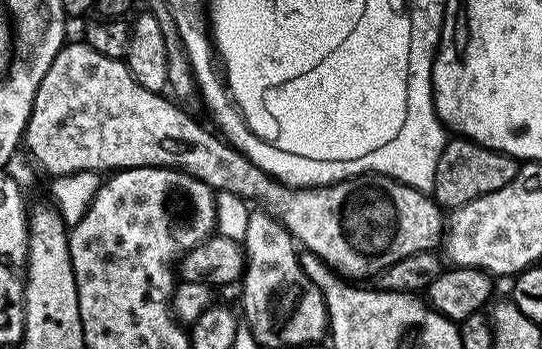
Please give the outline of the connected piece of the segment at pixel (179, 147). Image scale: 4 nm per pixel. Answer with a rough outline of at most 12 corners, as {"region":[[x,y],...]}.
{"region":[[69,41],[22,146],[48,176],[171,166],[348,280],[445,233],[385,174],[293,188],[127,61]]}

